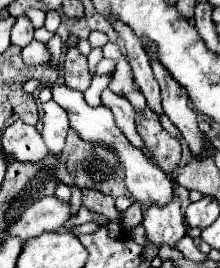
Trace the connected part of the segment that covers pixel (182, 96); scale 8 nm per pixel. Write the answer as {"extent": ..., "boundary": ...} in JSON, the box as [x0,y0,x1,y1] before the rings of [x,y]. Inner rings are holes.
{"extent":[147,44,203,156],"boundary":[[[153,44],[147,48],[147,54],[151,58],[155,78],[161,86],[163,112],[181,130],[181,136],[187,140],[193,156],[199,156],[203,150],[201,148],[201,136],[199,136],[199,128],[197,128],[197,116],[187,104],[187,92],[183,88],[179,88],[179,84],[175,84],[173,76],[167,72],[167,68],[163,68],[163,64],[159,64],[157,48]]]}

